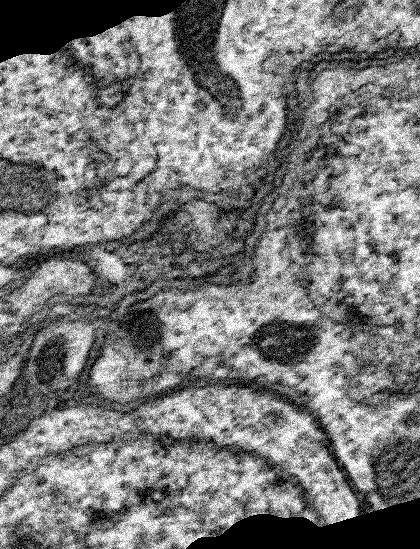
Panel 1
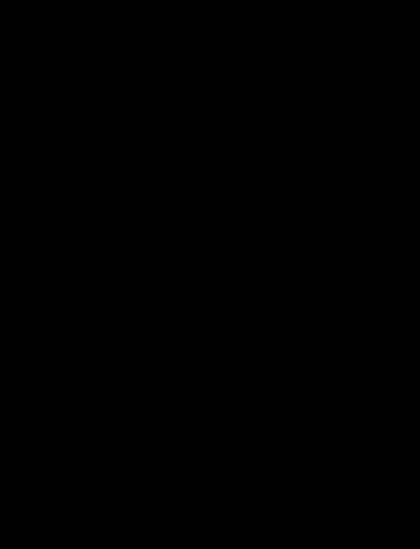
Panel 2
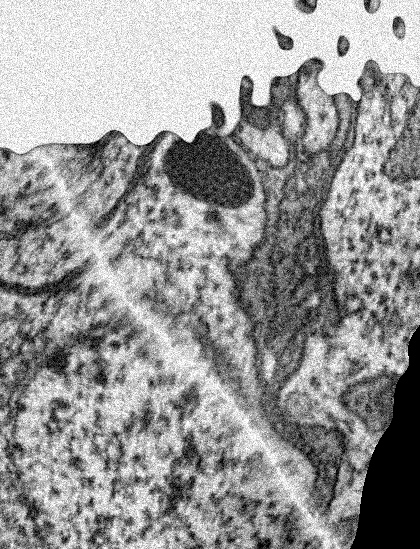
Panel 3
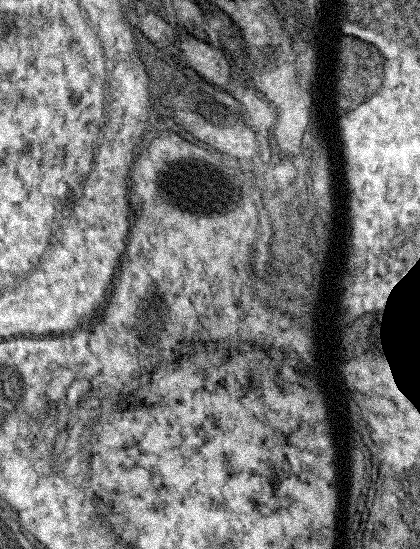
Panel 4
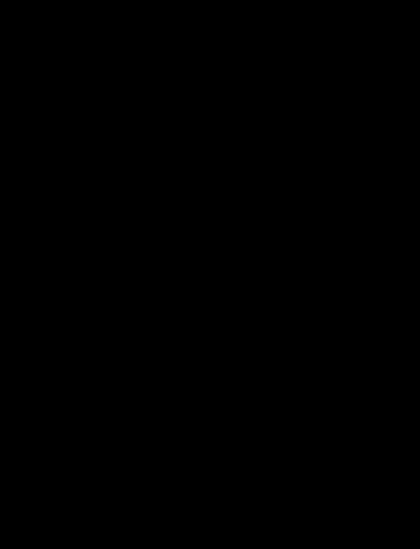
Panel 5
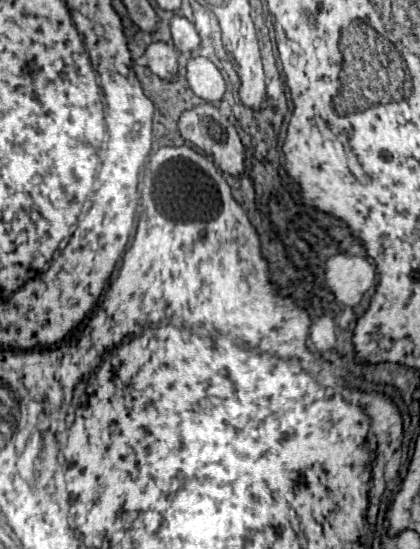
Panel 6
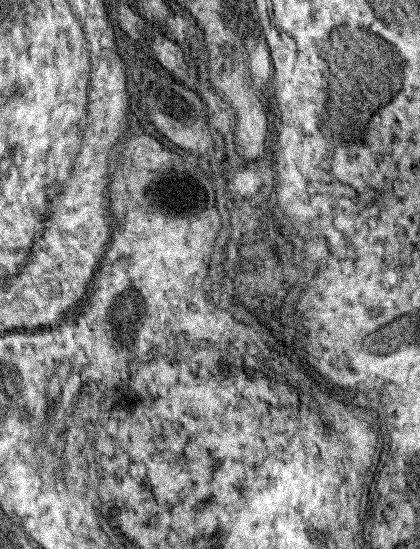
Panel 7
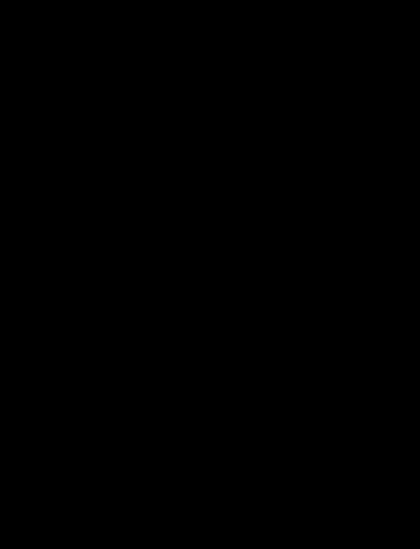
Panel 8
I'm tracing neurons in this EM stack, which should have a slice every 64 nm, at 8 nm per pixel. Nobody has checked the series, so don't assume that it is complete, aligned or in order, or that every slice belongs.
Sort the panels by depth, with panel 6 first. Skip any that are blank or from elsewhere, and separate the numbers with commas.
6, 3, 4, 7, 1

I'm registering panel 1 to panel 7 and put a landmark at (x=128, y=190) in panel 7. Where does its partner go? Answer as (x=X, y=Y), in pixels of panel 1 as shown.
(x=152, y=375)

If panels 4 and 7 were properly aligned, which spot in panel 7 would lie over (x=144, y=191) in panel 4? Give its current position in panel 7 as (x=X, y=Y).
(x=128, y=202)

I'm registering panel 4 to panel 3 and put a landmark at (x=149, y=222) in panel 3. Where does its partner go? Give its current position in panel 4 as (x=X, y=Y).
(x=170, y=257)

